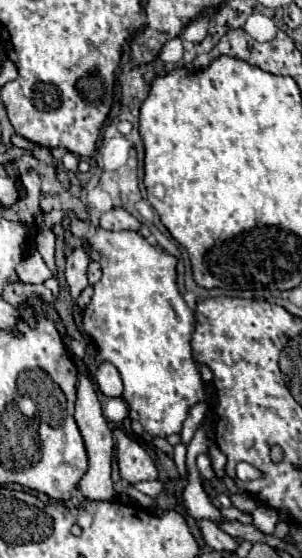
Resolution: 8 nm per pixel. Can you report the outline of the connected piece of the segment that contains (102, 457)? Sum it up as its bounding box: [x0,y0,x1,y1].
[74,373,118,501]

